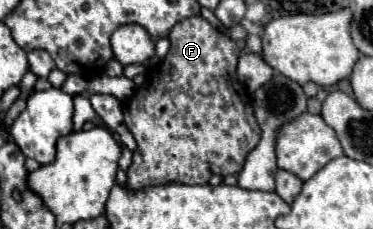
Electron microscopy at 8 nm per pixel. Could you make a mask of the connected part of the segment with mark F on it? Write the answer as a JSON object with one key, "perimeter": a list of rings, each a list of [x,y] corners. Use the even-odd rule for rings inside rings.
{"perimeter":[[[192,16],[178,22],[170,38],[168,60],[160,60],[156,66],[148,68],[146,80],[136,88],[134,96],[124,104],[124,124],[136,140],[136,150],[132,152],[132,164],[126,170],[128,190],[142,190],[146,186],[164,184],[208,184],[210,176],[220,174],[240,174],[246,156],[260,142],[262,130],[254,118],[252,98],[236,78],[238,64],[238,44],[220,30],[212,28],[202,16]]]}

